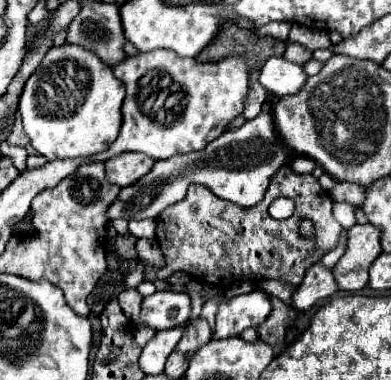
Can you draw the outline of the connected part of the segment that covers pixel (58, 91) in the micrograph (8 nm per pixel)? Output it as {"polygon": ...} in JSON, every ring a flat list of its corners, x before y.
{"polygon":[[75,45,51,47,41,67,27,79,19,113,25,133,39,155,53,159,75,159,103,153,115,141,121,127,123,83,97,55]]}

